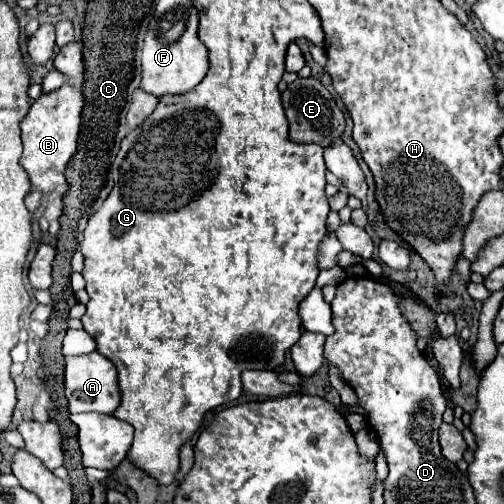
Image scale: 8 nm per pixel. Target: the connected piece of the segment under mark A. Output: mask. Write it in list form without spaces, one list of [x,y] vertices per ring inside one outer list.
[[[89,353],[77,357],[65,357],[65,395],[69,401],[71,413],[85,413],[97,411],[105,415],[113,415],[115,409],[121,405],[121,393],[117,385],[117,369],[115,365],[105,359],[103,355]]]

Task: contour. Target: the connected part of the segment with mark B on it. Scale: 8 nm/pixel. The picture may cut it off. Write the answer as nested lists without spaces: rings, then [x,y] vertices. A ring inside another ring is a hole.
[[[65,83],[57,91],[41,95],[37,101],[33,101],[27,117],[21,121],[23,155],[19,163],[29,173],[33,191],[41,191],[45,195],[51,193],[57,185],[65,185],[65,167],[77,149],[83,105],[83,93]]]

